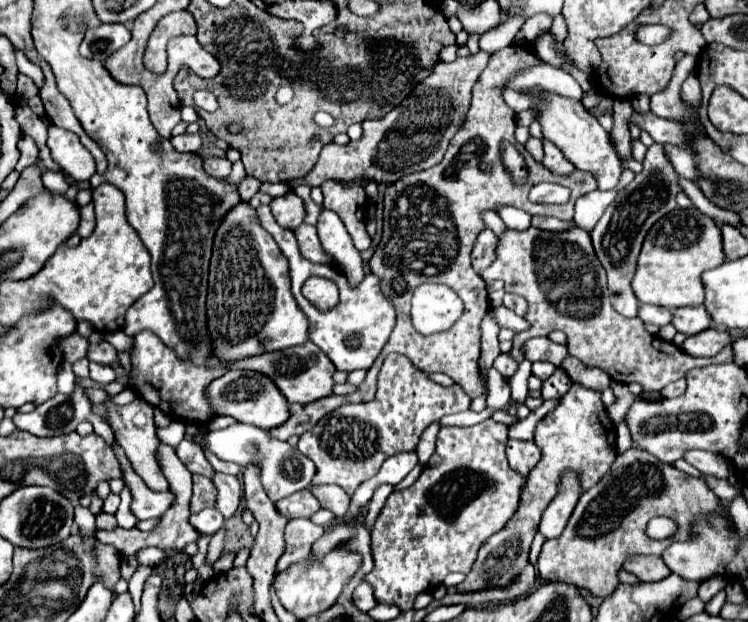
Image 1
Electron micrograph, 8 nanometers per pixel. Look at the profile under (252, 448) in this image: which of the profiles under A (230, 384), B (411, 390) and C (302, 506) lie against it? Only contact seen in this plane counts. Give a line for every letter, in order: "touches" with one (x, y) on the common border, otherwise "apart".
A: touches (253, 425)
B: touches (311, 461)
C: touches (291, 493)

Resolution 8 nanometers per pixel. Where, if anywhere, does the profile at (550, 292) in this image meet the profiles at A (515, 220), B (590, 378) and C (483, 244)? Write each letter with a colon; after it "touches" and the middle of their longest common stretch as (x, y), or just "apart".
A: touches (519, 231)
B: touches (592, 366)
C: touches (494, 257)

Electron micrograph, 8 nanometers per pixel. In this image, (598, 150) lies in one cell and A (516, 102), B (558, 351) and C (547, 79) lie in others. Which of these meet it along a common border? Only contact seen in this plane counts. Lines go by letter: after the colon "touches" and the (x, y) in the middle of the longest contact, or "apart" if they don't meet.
A: touches (534, 96)
B: apart
C: touches (553, 93)

